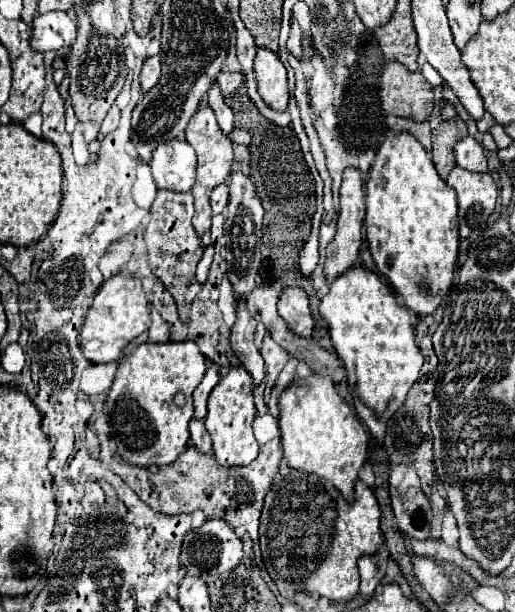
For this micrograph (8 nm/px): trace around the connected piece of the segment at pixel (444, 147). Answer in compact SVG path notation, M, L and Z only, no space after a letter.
M442 99L442 123L438 125L438 129L432 131L432 161L436 165L436 171L442 179L448 177L450 169L454 167L454 145L458 141L462 141L468 135L468 127L466 123L456 115L454 107Z

